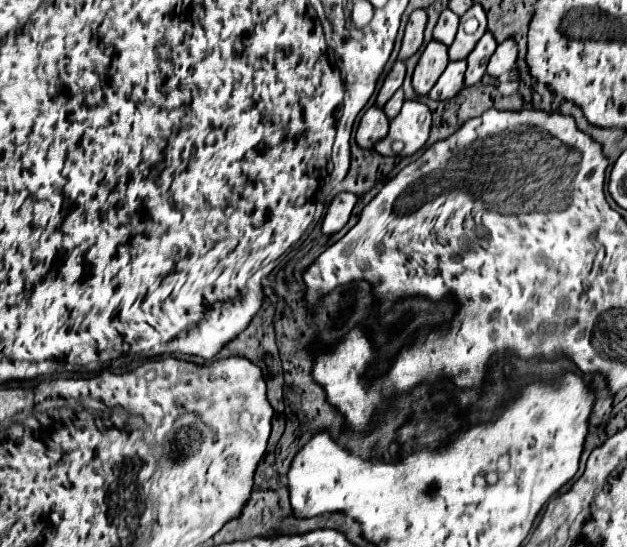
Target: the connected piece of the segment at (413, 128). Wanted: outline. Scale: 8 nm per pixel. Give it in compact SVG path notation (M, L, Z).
M405 100L401 112L391 120L389 134L377 142L375 150L381 156L395 156L391 150L393 140L401 140L405 148L401 150L399 156L411 156L417 150L421 150L429 138L431 130L431 110L415 100Z

